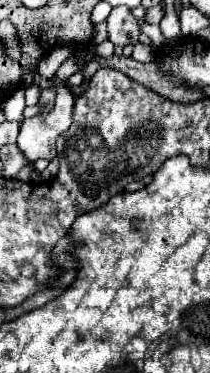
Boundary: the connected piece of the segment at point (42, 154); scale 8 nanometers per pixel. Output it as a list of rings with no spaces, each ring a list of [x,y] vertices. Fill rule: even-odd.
[[[61,84],[56,89],[50,113],[22,121],[16,145],[30,163],[36,163],[38,159],[52,161],[56,157],[56,139],[72,123],[72,105],[74,95]]]

